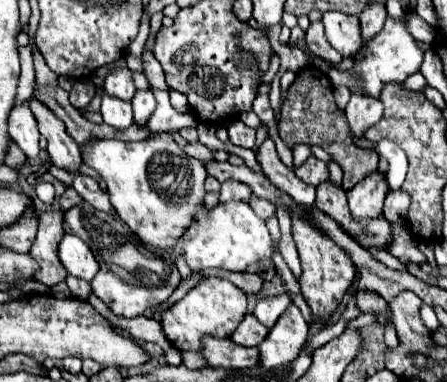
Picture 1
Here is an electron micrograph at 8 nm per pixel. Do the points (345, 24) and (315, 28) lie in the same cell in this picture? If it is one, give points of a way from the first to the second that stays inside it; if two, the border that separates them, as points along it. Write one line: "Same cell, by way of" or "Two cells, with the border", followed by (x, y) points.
Two cells, with the border (322, 20), (328, 43), (344, 58)

